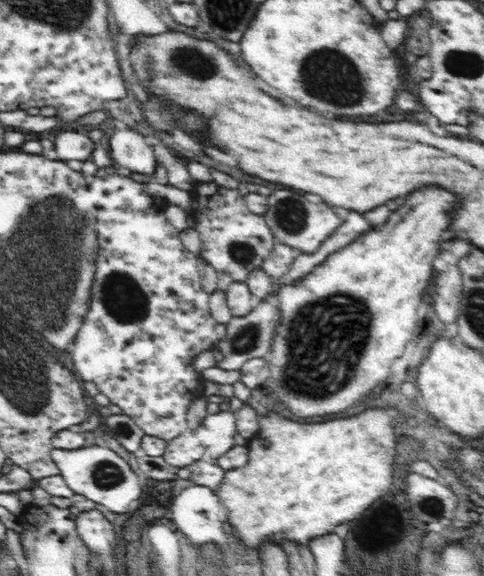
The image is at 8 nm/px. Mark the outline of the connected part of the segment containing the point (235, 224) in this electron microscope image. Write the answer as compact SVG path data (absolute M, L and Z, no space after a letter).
M195 184L192 193L199 203L192 215L196 221L194 229L202 240L200 255L215 267L218 288L224 291L232 282L245 282L251 271L262 268L275 244L264 216L253 214L237 190L227 190L217 184Z

